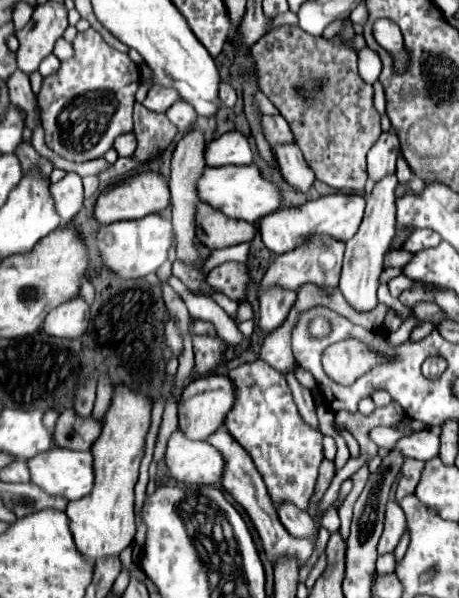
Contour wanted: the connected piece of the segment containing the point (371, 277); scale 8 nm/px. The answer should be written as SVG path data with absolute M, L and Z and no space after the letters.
M395 175L383 177L379 185L373 187L371 193L365 195L367 199L367 209L363 223L359 231L347 241L345 249L345 259L343 259L343 269L341 269L341 279L339 279L339 289L345 295L347 303L359 311L371 311L377 305L377 285L379 285L379 275L383 273L383 257L389 251L389 245L395 237L395 189L399 181Z

